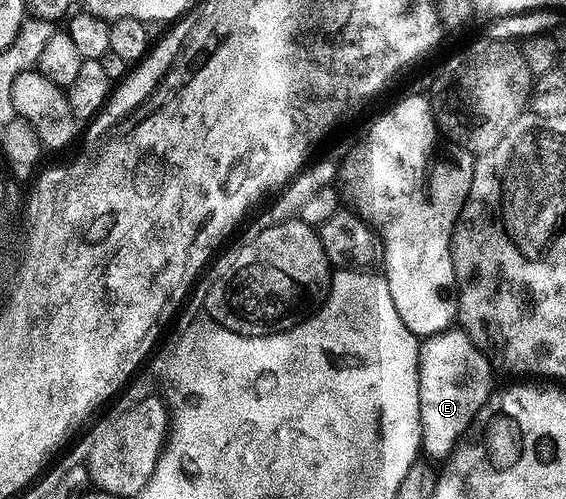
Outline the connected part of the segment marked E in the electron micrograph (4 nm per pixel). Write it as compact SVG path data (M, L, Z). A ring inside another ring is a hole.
M462 329L439 331L421 342L418 365L420 446L429 460L447 459L457 443L468 435L468 427L474 421L478 409L486 405L488 396L494 390L492 375L492 364Z

